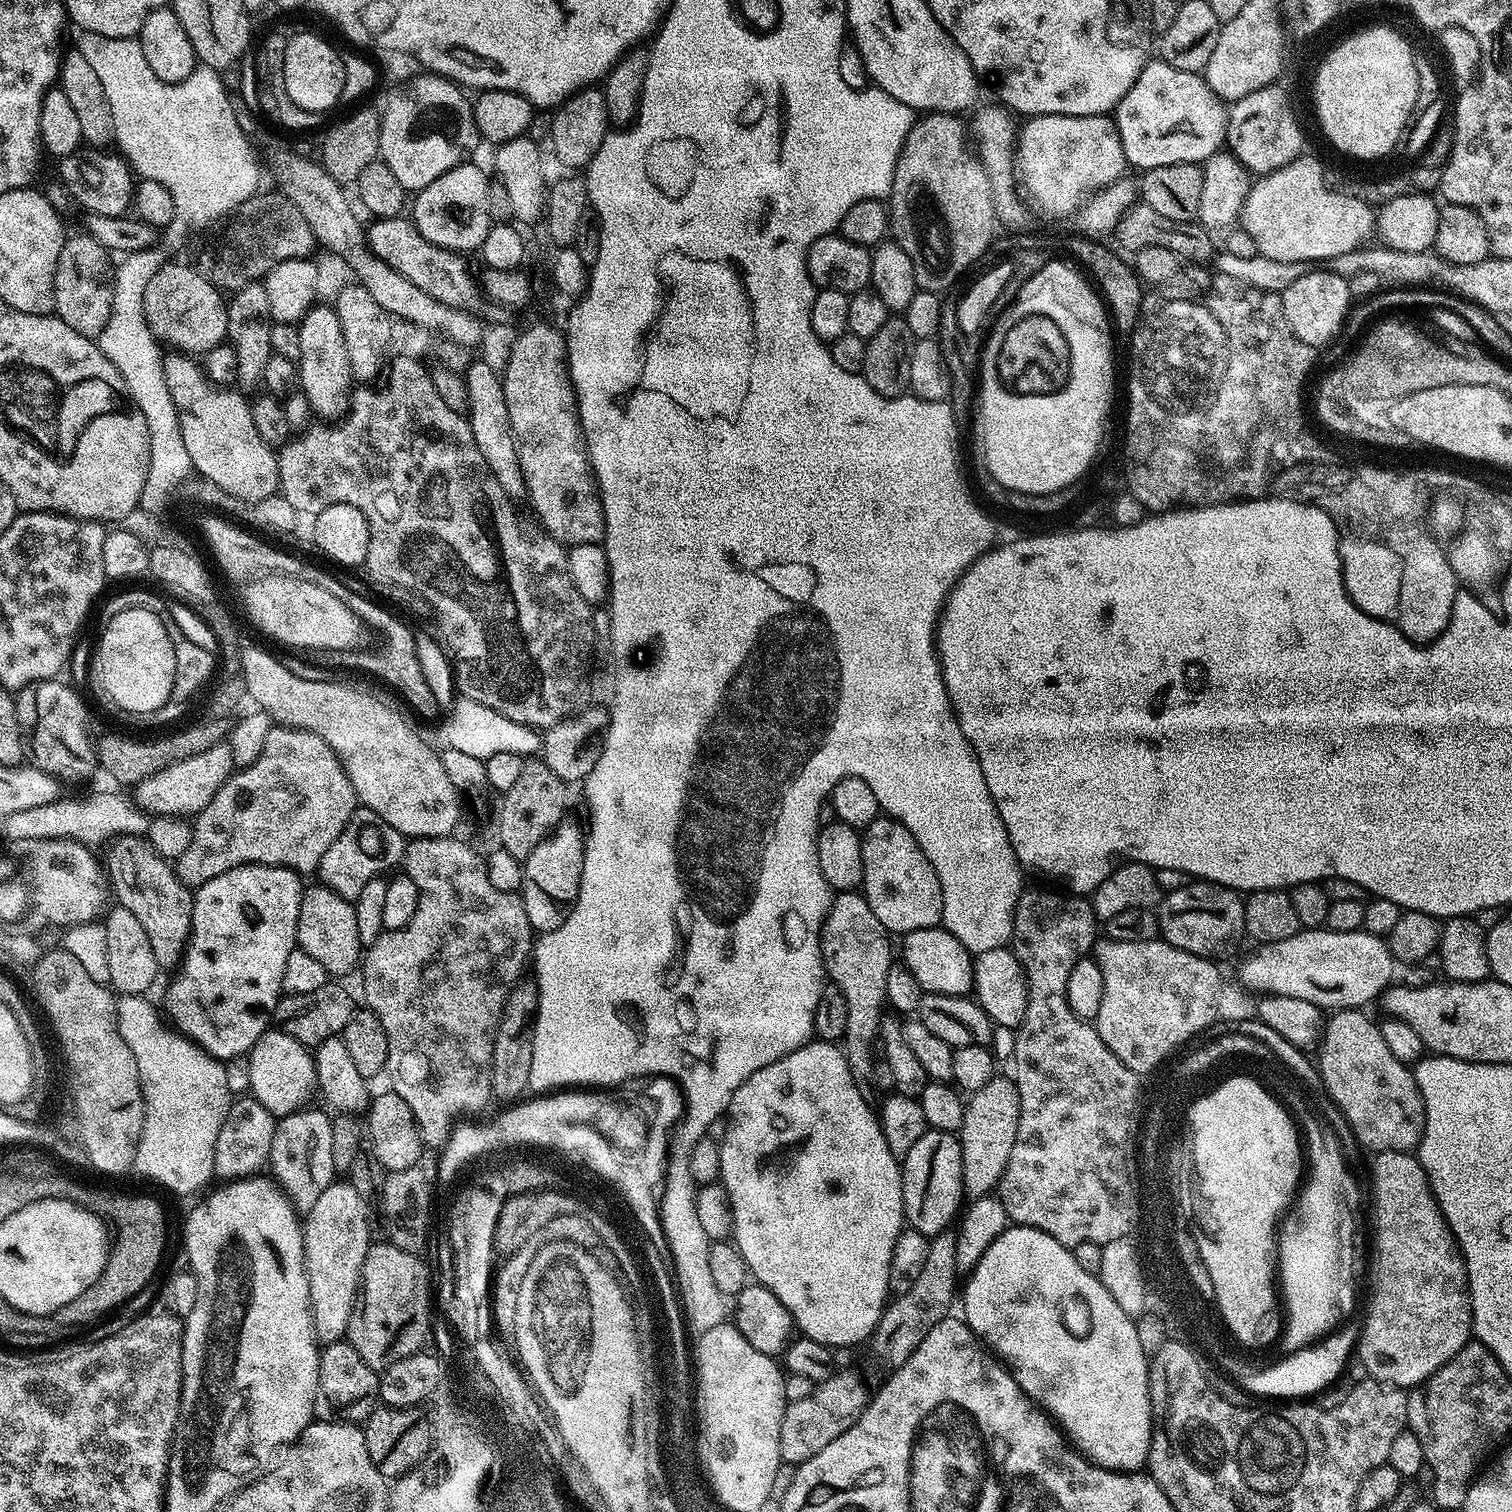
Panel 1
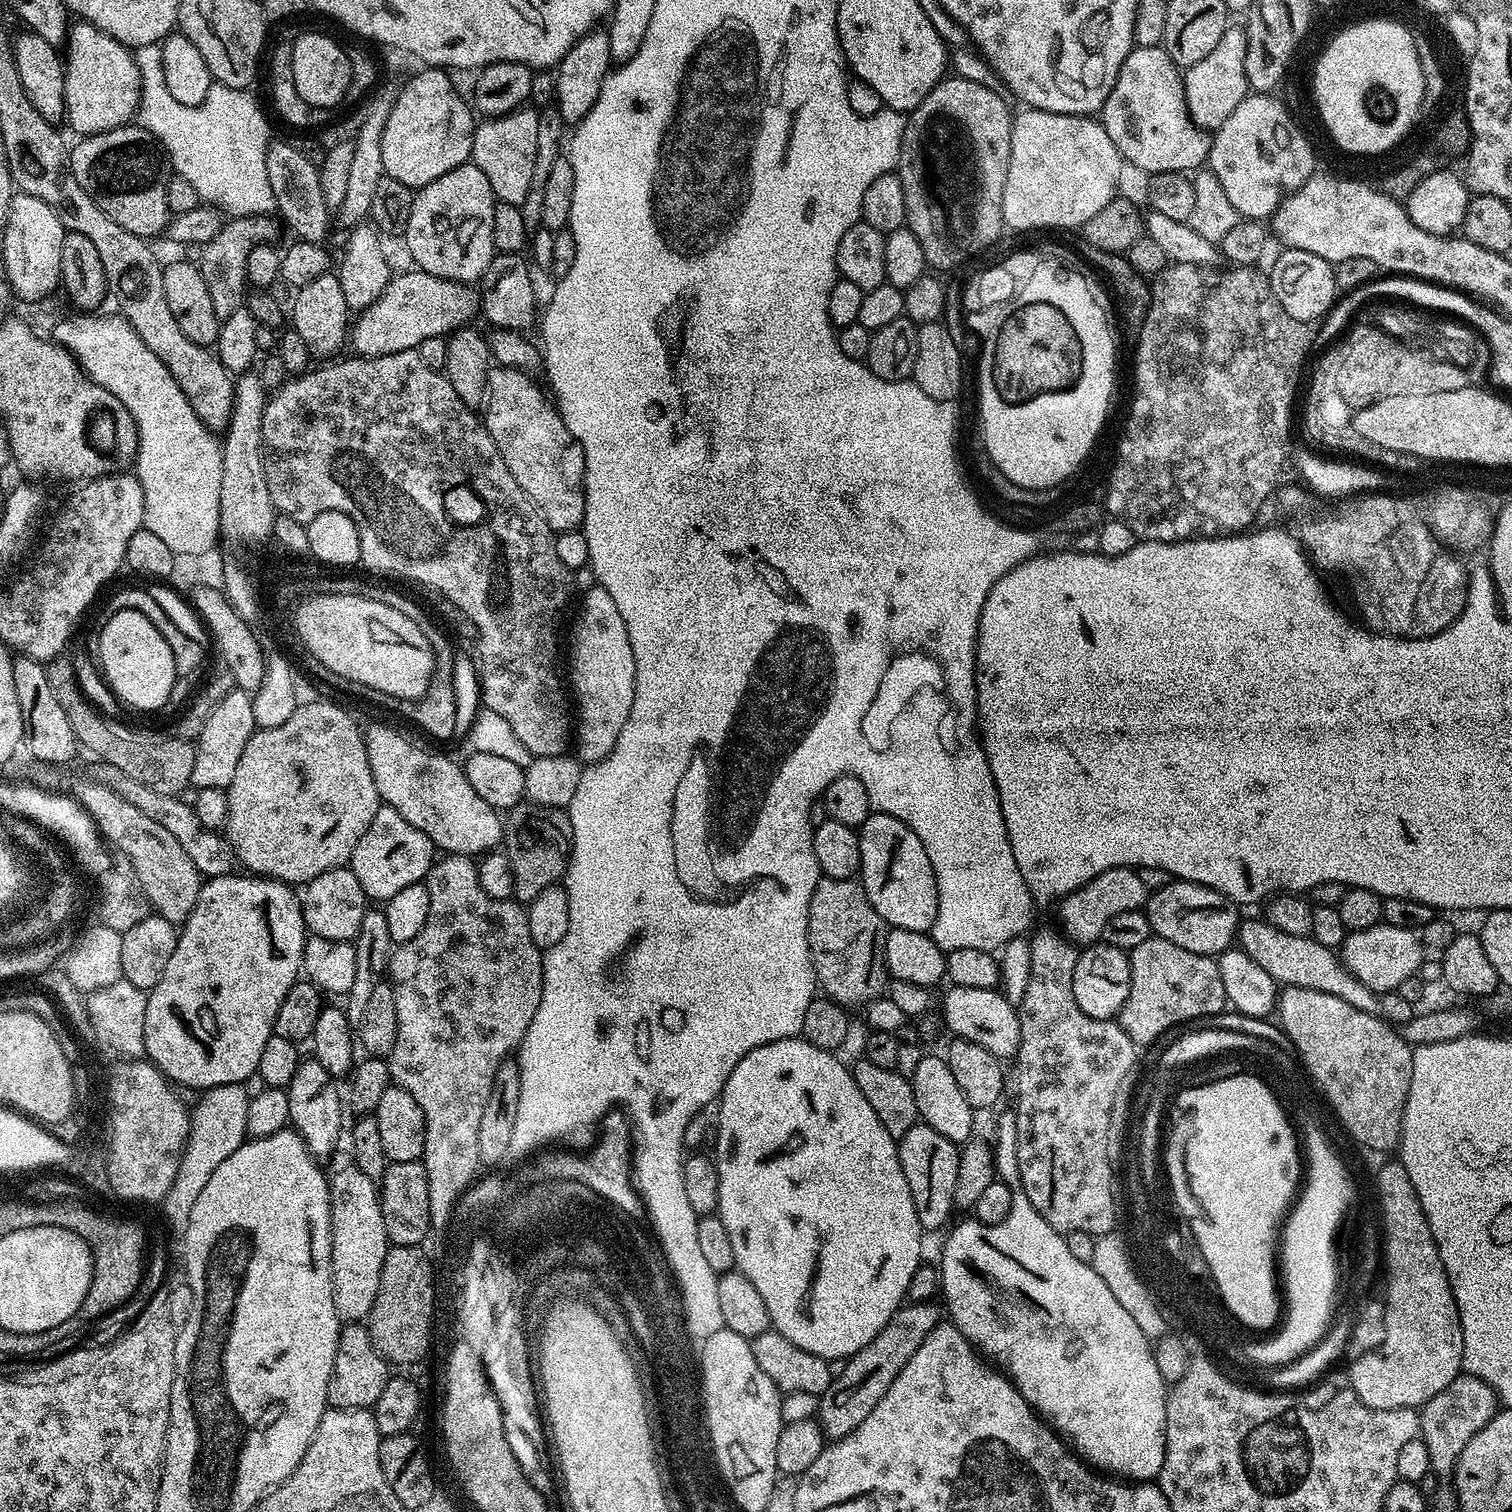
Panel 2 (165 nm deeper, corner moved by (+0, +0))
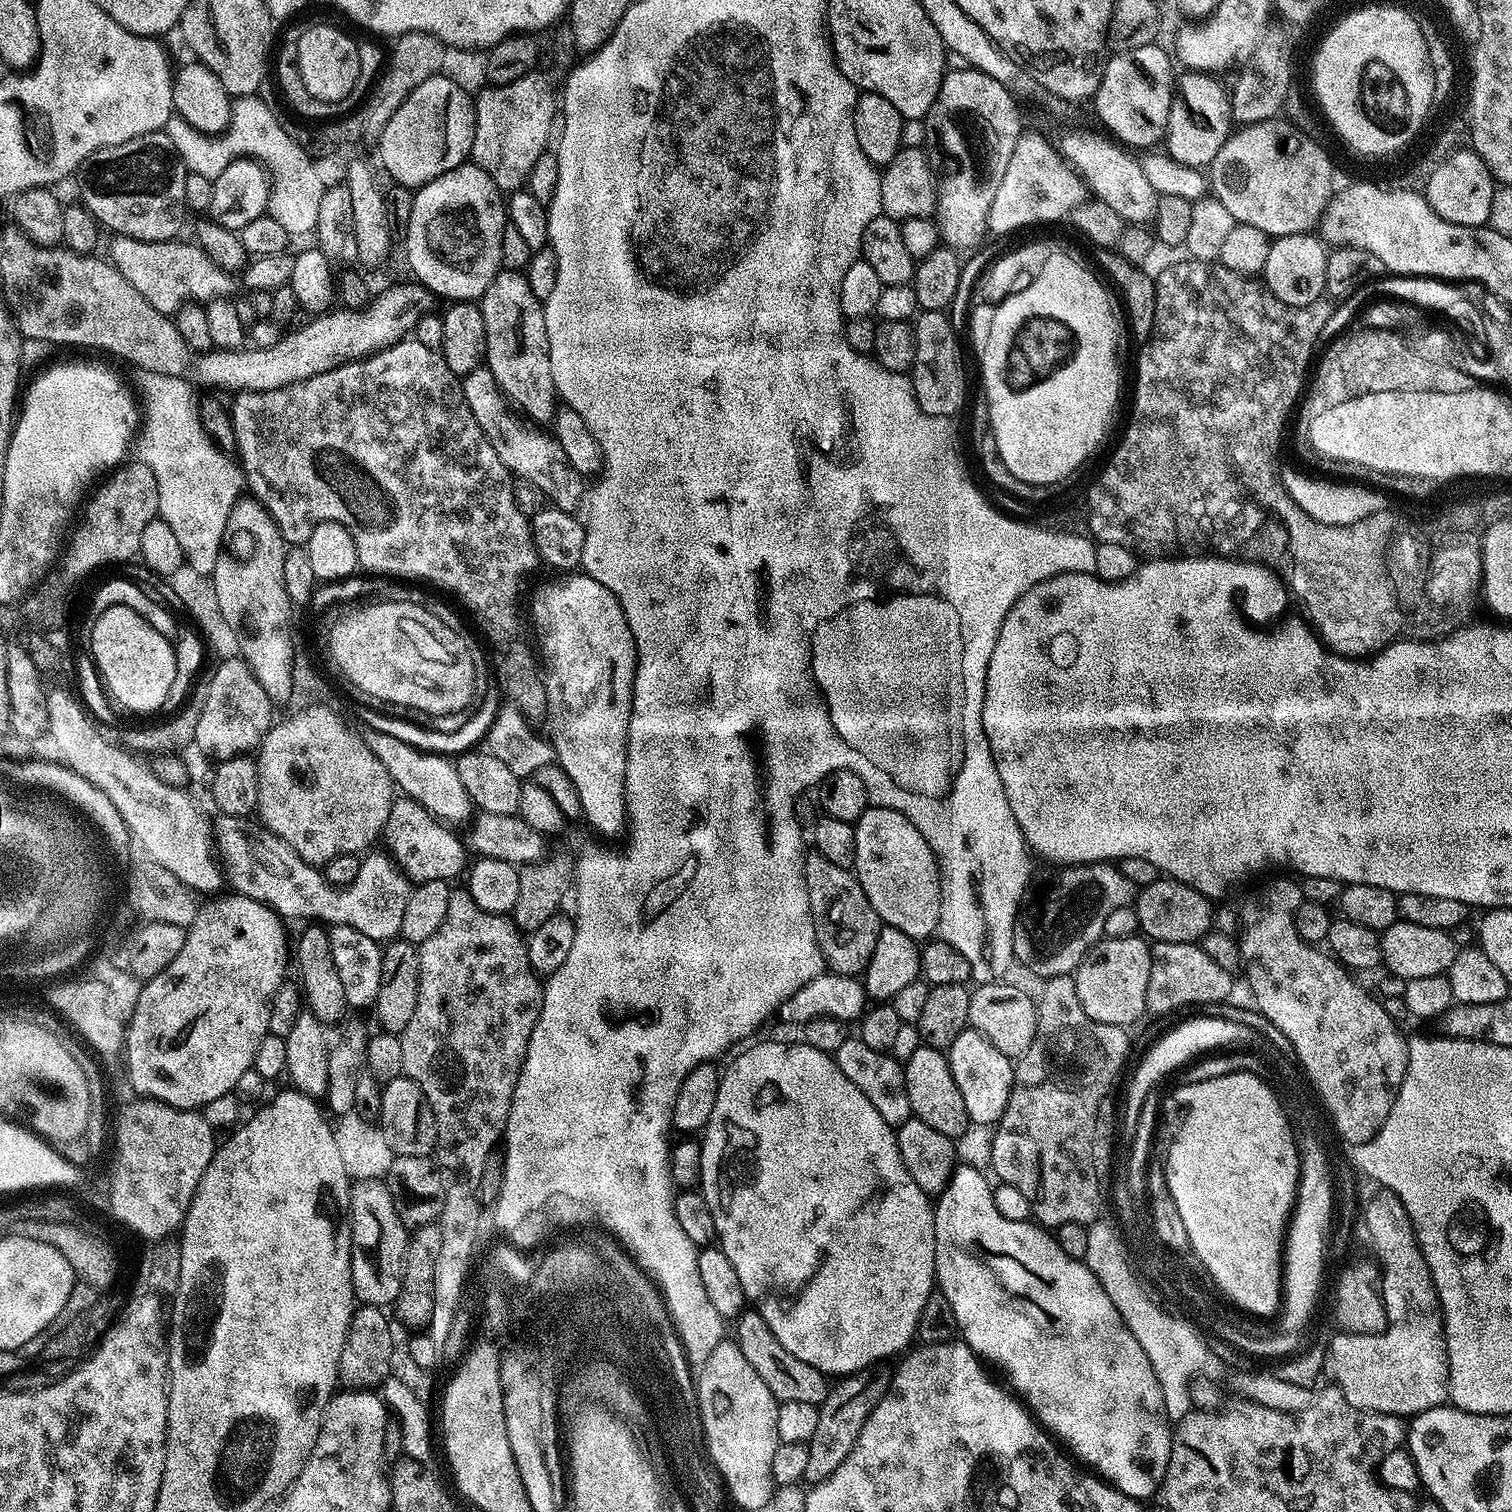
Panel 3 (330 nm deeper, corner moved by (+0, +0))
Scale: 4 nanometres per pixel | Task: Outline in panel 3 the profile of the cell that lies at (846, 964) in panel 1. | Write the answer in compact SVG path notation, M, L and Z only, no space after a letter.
M815 848L805 853L803 872L815 924L816 944L827 969L838 976L861 975L869 964L882 927L877 911L870 905L855 875L849 869L827 861Z

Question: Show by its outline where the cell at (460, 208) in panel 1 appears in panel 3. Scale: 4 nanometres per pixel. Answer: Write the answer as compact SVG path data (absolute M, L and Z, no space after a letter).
M465 162L454 170L446 170L430 183L415 189L410 210L408 231L402 237L408 264L417 281L423 284L433 297L445 296L448 302L476 302L483 296L486 286L501 271L500 251L503 230L506 225L506 200L500 188L494 186L494 178L477 164Z

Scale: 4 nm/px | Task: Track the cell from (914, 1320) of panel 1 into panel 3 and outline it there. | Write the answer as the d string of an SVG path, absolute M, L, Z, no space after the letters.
M888 1366L863 1368L851 1376L837 1379L829 1387L828 1397L818 1405L820 1421L814 1430L814 1438L807 1443L804 1480L809 1485L821 1484L823 1480L830 1478L830 1474L834 1474L834 1470L838 1470L838 1466L842 1466L842 1462L846 1462L846 1458L850 1458L850 1450L854 1450L854 1442L858 1442L862 1426L866 1426L866 1418L870 1418L874 1406L878 1406L878 1402L892 1385L892 1374L893 1369Z

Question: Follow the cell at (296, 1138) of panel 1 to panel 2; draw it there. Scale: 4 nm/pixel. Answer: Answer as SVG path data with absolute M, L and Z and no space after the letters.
M314 1058L301 1059L294 1078L287 1084L289 1121L291 1127L303 1138L313 1157L331 1157L341 1147L340 1127L344 1124L344 1112L340 1109L340 1092L335 1088L332 1075Z

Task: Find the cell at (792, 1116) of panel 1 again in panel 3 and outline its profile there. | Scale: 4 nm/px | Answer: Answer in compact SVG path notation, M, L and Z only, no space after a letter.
M768 1040L734 1057L732 1065L728 1069L725 1067L720 1077L714 1114L710 1114L707 1126L702 1129L700 1153L702 1166L698 1190L706 1198L706 1206L710 1206L710 1214L714 1214L718 1246L726 1258L730 1258L730 1266L734 1266L742 1282L745 1301L760 1313L766 1326L774 1330L774 1338L778 1338L794 1358L810 1362L810 1366L829 1378L843 1378L863 1368L888 1362L891 1356L899 1357L909 1347L907 1344L917 1339L916 1323L920 1321L922 1306L926 1306L932 1297L936 1284L934 1204L925 1192L918 1190L918 1182L910 1178L893 1128L874 1106L870 1106L866 1094L838 1070L829 1053L814 1050L814 1046L803 1042L779 1044L776 1040Z

